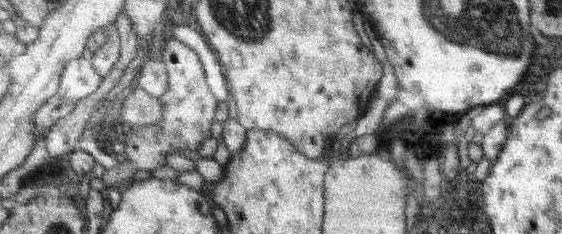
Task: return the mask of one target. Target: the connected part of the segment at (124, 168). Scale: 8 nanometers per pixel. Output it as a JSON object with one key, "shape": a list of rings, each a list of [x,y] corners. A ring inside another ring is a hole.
{"shape":[[[176,38],[166,40],[166,46],[157,51],[164,59],[170,74],[168,94],[160,99],[164,105],[164,120],[160,124],[148,125],[142,129],[132,129],[128,142],[122,152],[126,153],[128,163],[114,167],[105,173],[106,183],[117,187],[126,179],[134,178],[138,171],[153,172],[160,166],[168,166],[168,157],[171,153],[180,150],[200,151],[204,143],[214,137],[213,129],[218,115],[218,97],[212,93],[206,77],[206,69],[200,61],[200,55]]]}

